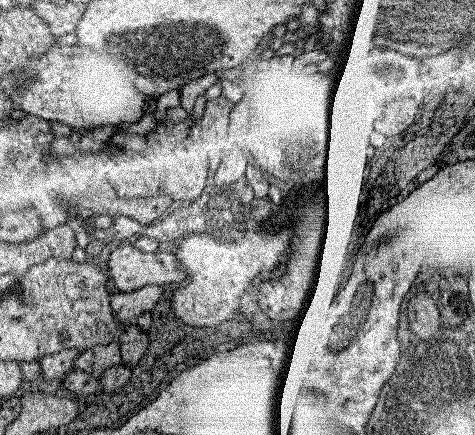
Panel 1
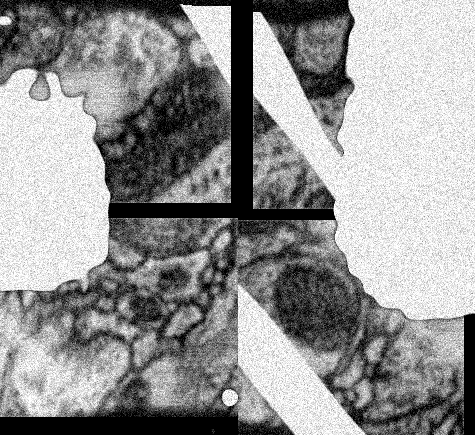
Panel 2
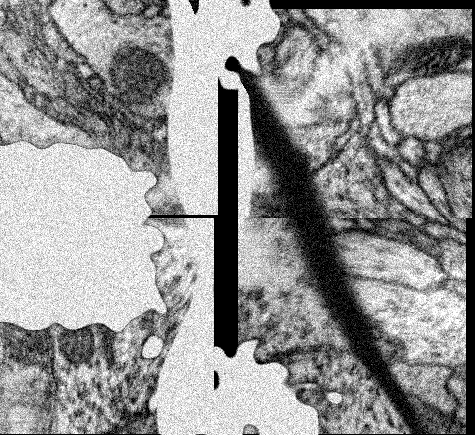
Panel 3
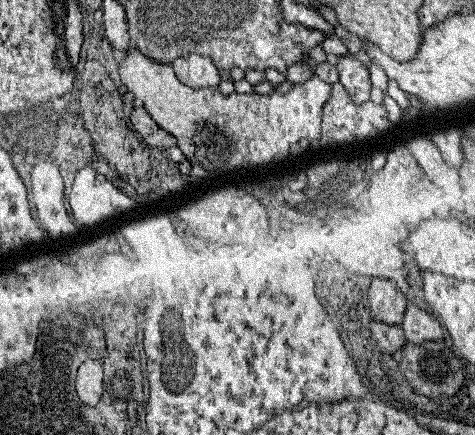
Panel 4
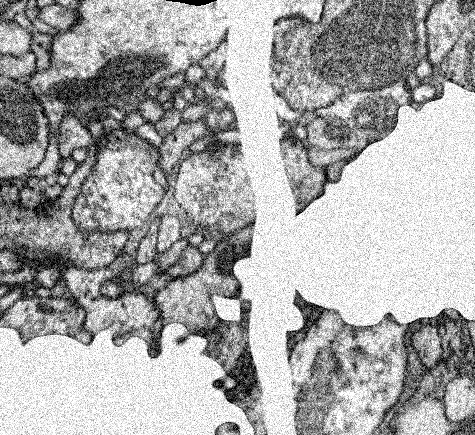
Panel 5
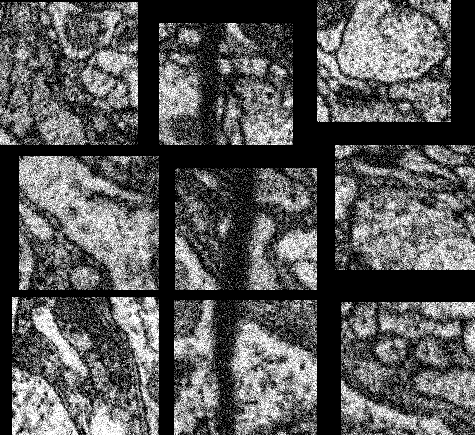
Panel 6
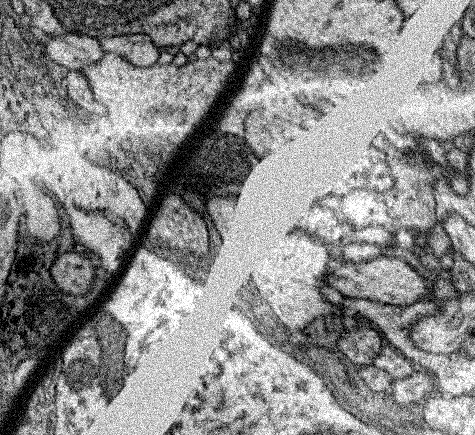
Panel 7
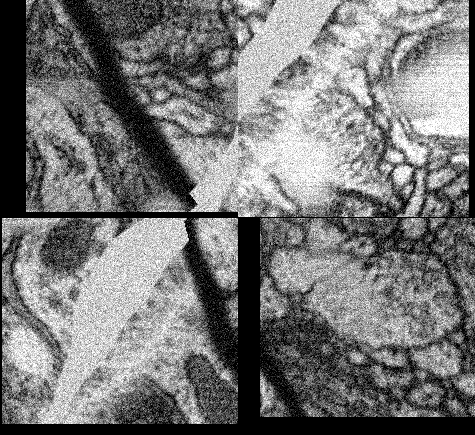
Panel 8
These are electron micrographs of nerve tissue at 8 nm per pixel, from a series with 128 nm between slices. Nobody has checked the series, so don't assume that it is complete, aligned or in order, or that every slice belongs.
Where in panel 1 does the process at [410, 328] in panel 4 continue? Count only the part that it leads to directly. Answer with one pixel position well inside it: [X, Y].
[97, 360]

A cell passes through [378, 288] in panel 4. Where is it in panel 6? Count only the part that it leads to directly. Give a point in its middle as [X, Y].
[364, 321]

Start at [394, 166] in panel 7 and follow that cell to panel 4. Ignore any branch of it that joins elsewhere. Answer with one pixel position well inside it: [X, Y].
[402, 189]

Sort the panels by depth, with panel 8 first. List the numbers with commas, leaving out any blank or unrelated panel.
8, 2, 5, 6, 1, 7, 3, 4

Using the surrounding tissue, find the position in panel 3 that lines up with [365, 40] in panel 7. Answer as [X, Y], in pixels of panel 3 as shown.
[455, 33]

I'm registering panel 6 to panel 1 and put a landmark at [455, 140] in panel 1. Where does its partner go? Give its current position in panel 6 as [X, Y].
[31, 111]

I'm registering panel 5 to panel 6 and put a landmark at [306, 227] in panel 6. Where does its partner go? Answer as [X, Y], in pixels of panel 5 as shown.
[118, 298]

